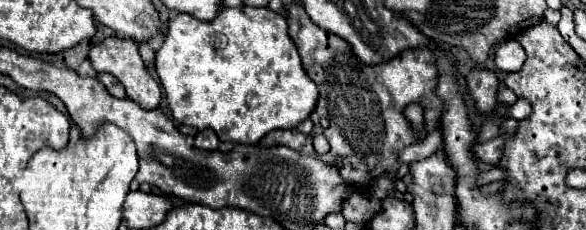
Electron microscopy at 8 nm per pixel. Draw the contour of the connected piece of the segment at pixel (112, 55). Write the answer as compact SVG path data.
M112 35L112 37L104 39L102 43L94 45L94 47L90 49L90 53L88 53L88 59L90 59L94 71L114 75L114 77L124 85L124 89L126 89L126 93L128 93L128 97L130 97L132 101L140 103L144 109L154 109L154 107L158 107L160 97L162 97L162 89L160 89L160 85L150 77L148 69L144 67L144 61L142 61L142 57L140 57L140 53L138 53L138 45L136 45L132 39L122 39L122 37Z

